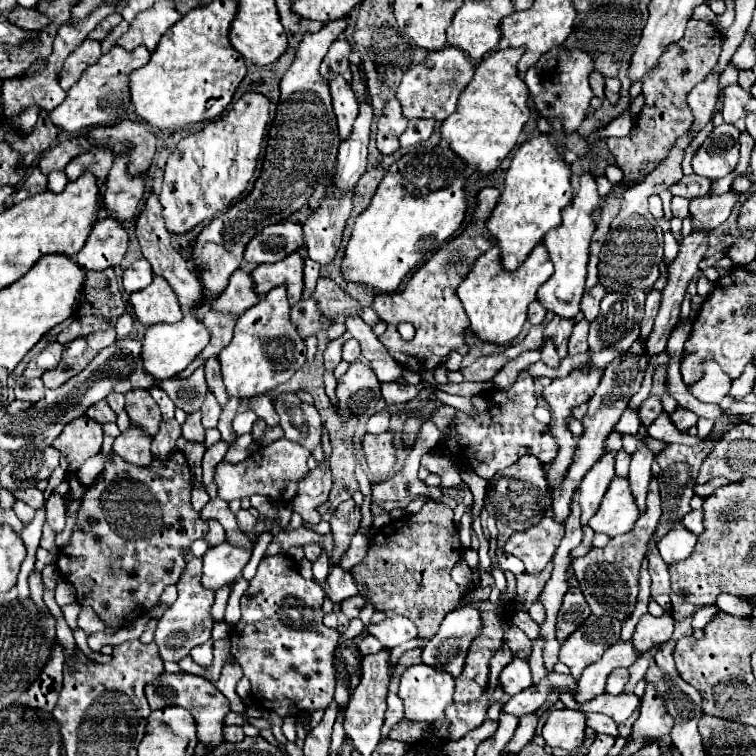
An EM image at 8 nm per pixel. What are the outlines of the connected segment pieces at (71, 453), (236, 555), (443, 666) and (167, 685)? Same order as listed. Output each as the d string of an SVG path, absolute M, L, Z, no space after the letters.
M88 416L72 420L62 434L54 440L54 446L62 452L60 466L66 472L76 472L90 456L102 448L102 426Z
M230 542L212 546L204 554L204 574L202 574L202 584L204 588L218 590L238 576L242 576L242 568L248 564L252 552L246 548L238 548Z
M470 604L456 608L442 620L438 634L426 644L422 652L424 664L460 676L468 646L476 634L480 634L480 608Z
M164 672L146 686L146 698L148 698L148 704L152 710L160 710L166 706L182 706L188 712L192 712L192 716L196 718L196 726L198 726L198 740L204 742L208 746L208 750L216 748L224 740L222 738L222 720L230 712L230 702L206 678L200 678L194 674L184 674L184 672L178 672L178 674Z

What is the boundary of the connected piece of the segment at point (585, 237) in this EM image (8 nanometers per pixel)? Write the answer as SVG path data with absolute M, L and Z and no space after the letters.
M584 172L580 180L580 190L574 202L562 210L562 224L544 236L544 246L548 248L550 260L554 262L554 274L538 288L538 302L548 312L560 318L574 318L580 310L580 298L584 294L584 282L586 282L590 236L596 230L592 222L592 210L598 206L598 202L600 202L600 196L596 192L596 180L590 172Z

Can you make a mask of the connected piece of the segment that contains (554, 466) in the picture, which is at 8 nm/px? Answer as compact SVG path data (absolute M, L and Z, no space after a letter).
M572 370L566 378L556 378L552 380L550 386L544 388L544 394L542 398L550 404L550 412L552 412L552 424L550 424L550 430L552 430L552 436L554 440L560 444L560 452L556 456L556 460L552 464L546 464L544 470L546 470L546 478L548 478L548 484L550 486L556 486L562 482L564 478L564 470L568 470L570 462L572 462L572 456L574 456L574 450L576 450L576 442L578 438L570 434L568 430L568 418L572 416L572 408L578 406L578 404L584 404L588 402L588 398L594 394L598 382L602 378L602 370Z

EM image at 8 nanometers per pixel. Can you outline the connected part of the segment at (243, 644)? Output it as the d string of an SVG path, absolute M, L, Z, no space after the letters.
M288 554L262 558L256 576L250 580L250 586L240 600L242 618L236 626L232 626L230 632L232 658L242 666L244 676L252 684L252 700L258 706L276 712L278 716L314 712L326 708L334 698L334 686L336 686L334 650L338 646L340 632L326 628L322 624L324 616L320 608L322 602L324 602L322 586L316 580L304 580L296 568L296 562Z

